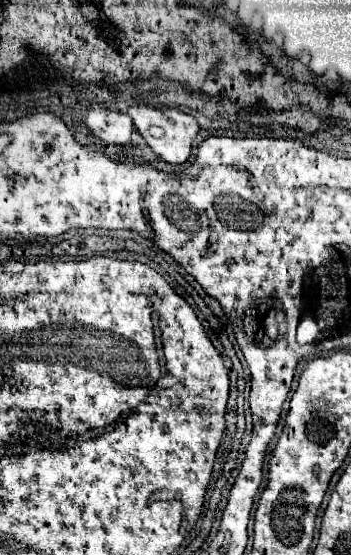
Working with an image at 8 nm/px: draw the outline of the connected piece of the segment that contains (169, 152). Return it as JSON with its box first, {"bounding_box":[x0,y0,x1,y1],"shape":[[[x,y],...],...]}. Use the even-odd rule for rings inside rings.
{"bounding_box":[128,105,200,165],"shape":[[[134,105],[128,109],[128,115],[134,121],[136,131],[144,137],[144,141],[152,147],[152,151],[156,155],[160,155],[166,163],[172,165],[180,165],[186,163],[192,151],[192,141],[196,137],[196,133],[200,131],[196,119],[180,109],[172,109],[172,107],[164,107],[164,109],[156,109],[156,107],[148,107],[148,105]]]}

